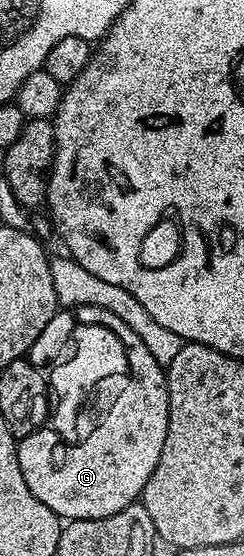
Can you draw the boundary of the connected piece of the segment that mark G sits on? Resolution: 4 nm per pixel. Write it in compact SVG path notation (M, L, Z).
M80 306L78 320L86 320L86 324L110 324L110 328L126 340L130 364L134 364L134 384L122 392L122 400L114 404L114 412L106 416L106 424L102 424L82 448L62 448L62 439L50 426L43 426L17 441L20 474L24 474L28 490L66 522L108 518L141 497L148 478L152 478L156 470L156 462L160 462L170 413L166 370L152 358L148 346L144 346L116 314L108 314L108 310Z

